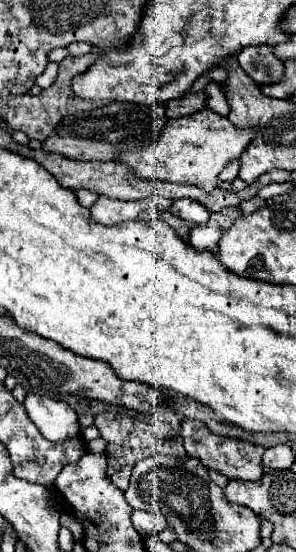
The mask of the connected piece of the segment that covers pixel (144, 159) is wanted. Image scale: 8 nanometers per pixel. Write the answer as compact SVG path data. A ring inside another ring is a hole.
M200 110L192 116L168 120L168 126L164 128L158 142L142 150L130 150L120 158L124 164L130 164L134 174L140 178L166 180L176 184L196 184L208 192L214 190L220 170L232 158L240 158L244 148L252 142L254 134L254 128L236 128L228 118L212 110Z

